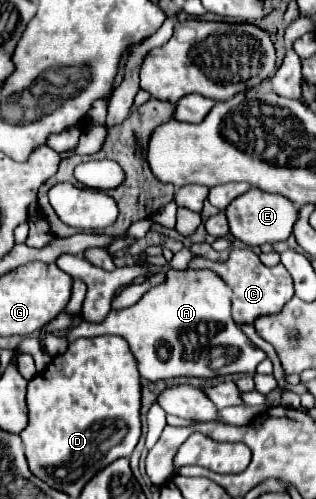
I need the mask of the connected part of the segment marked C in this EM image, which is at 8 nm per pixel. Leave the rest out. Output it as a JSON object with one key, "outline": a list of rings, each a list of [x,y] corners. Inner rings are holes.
{"outline":[[[231,248],[229,258],[225,262],[211,262],[205,258],[197,258],[189,264],[189,268],[209,268],[217,272],[233,290],[233,320],[237,324],[251,324],[255,318],[265,314],[279,314],[283,304],[293,296],[293,280],[287,274],[283,264],[267,268],[259,256],[251,248]]]}

